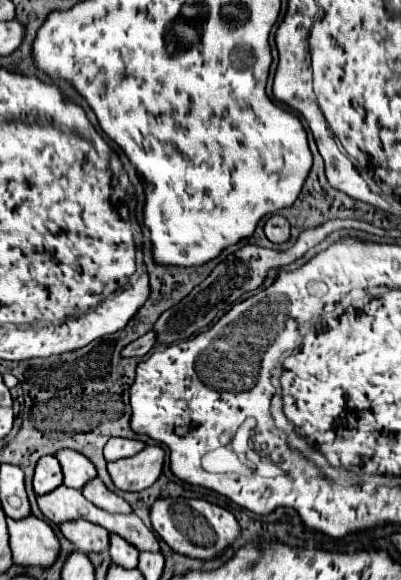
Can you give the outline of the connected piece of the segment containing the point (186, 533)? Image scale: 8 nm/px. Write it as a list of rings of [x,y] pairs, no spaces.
[[[157,498],[149,506],[153,530],[179,554],[209,560],[221,554],[239,534],[239,524],[225,508],[201,498]]]

